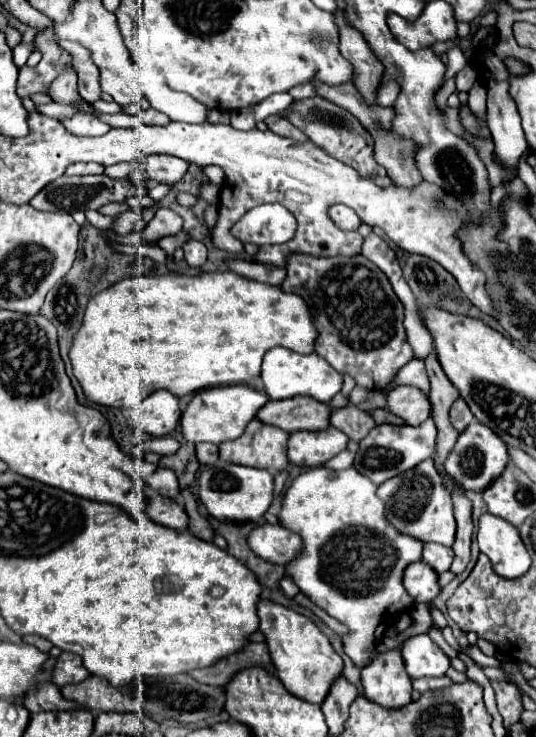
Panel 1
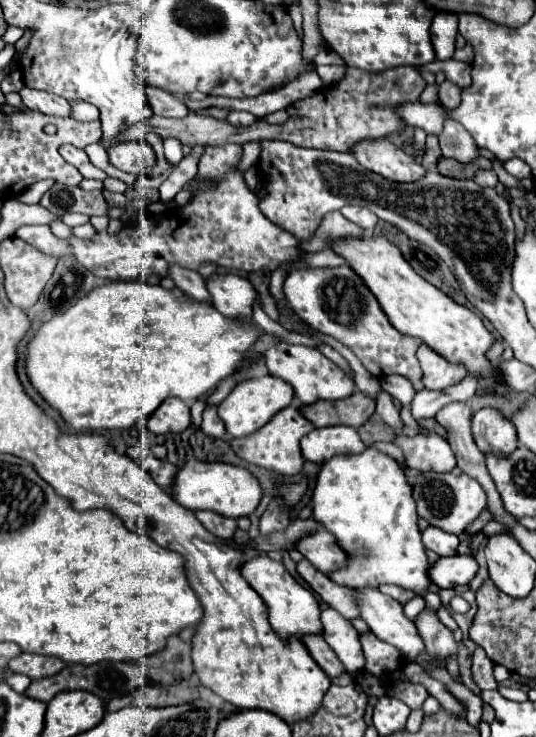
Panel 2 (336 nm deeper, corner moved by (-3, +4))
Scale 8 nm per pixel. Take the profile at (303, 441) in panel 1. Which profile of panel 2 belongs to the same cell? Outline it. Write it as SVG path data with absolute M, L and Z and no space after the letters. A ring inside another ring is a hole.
M323 427L313 429L309 435L301 439L301 451L307 461L325 463L337 455L353 455L363 451L363 443L355 427Z

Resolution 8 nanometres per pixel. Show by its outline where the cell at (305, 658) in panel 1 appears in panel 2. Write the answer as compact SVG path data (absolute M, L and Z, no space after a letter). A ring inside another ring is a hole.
M253 557L243 563L241 575L247 579L247 583L259 593L259 597L269 607L269 623L277 631L279 637L303 637L303 635L317 635L321 633L321 611L319 601L313 595L313 591L301 587L283 567L283 563L273 561L269 557Z

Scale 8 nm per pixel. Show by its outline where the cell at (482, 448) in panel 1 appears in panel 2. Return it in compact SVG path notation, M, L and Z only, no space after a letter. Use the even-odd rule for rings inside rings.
M479 409L473 415L471 429L475 443L483 453L497 453L501 457L507 457L513 453L513 449L517 449L515 427L497 409Z

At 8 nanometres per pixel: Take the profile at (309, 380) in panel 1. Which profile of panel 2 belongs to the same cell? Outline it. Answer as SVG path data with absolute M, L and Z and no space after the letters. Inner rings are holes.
M279 343L269 353L265 353L265 363L271 375L281 377L295 389L295 397L303 403L315 403L315 401L337 401L353 395L355 383L351 375L347 375L343 369L339 369L333 361L329 361L319 349L313 347L303 347L303 345L289 345L289 343Z

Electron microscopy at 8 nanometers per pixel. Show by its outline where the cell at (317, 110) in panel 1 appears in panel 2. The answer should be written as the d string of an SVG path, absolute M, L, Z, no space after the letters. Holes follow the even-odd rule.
M361 141L353 155L365 169L395 183L413 183L427 173L421 163L391 141Z

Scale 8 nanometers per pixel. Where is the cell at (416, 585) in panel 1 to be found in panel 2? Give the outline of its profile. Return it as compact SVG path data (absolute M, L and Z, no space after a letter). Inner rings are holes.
M453 555L453 557L439 557L429 571L431 581L439 589L451 589L459 585L469 585L477 575L479 565L471 555Z

